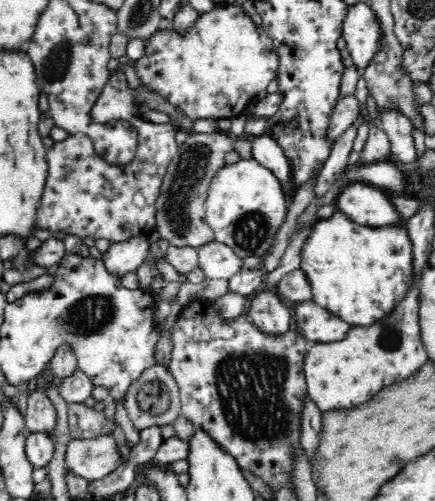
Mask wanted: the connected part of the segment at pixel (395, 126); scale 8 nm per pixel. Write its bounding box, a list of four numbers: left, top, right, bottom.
[378,111,417,165]

